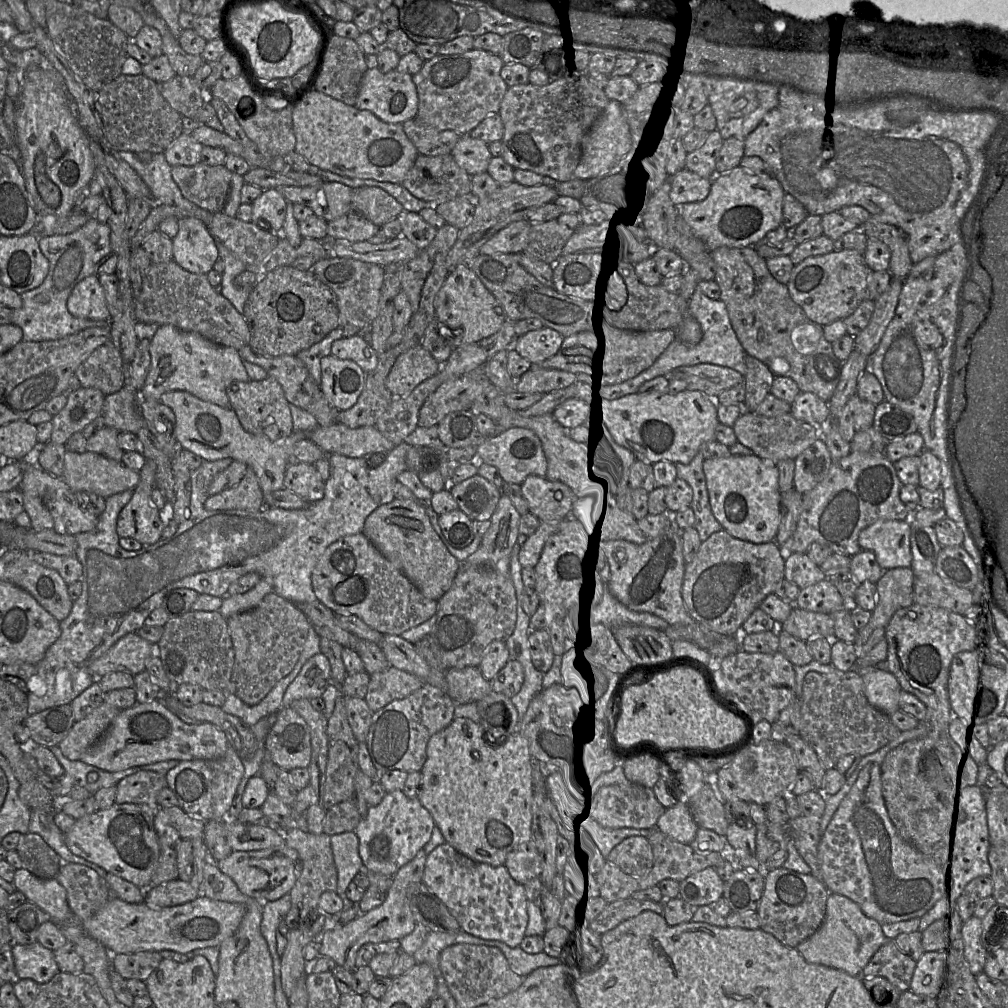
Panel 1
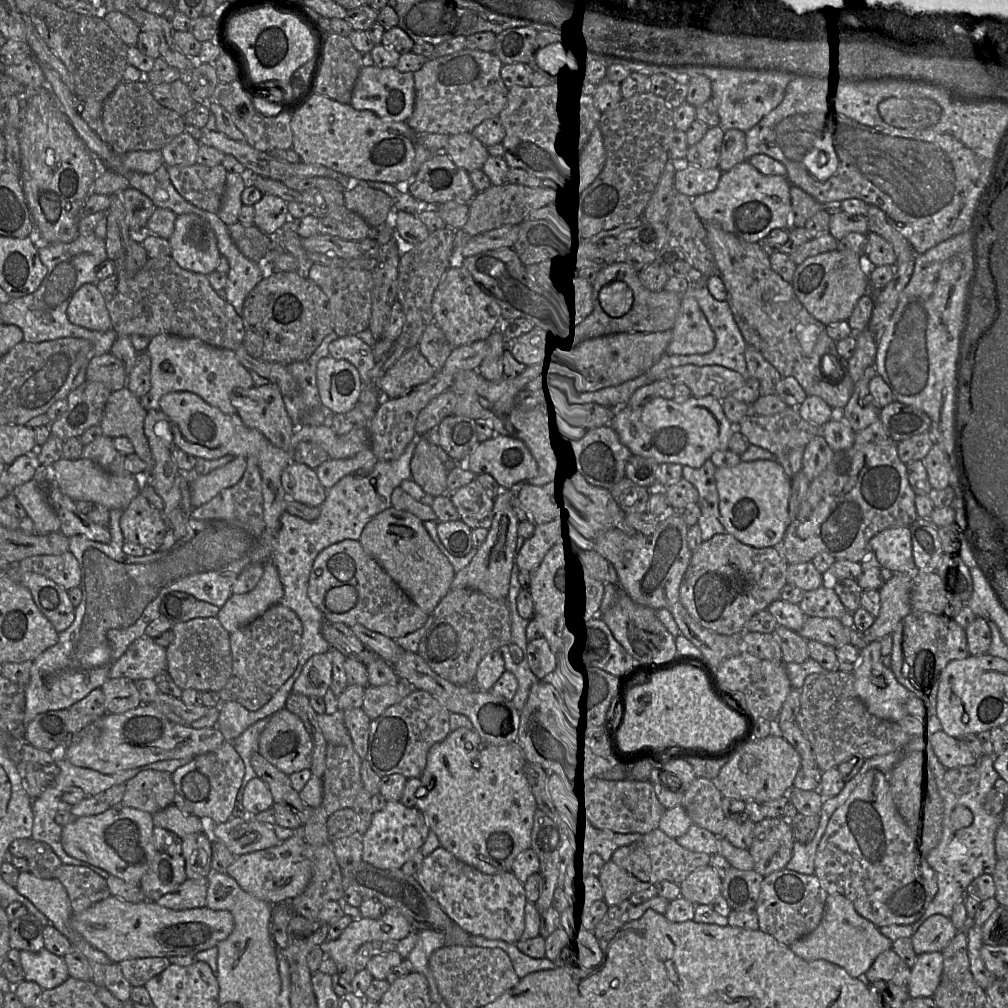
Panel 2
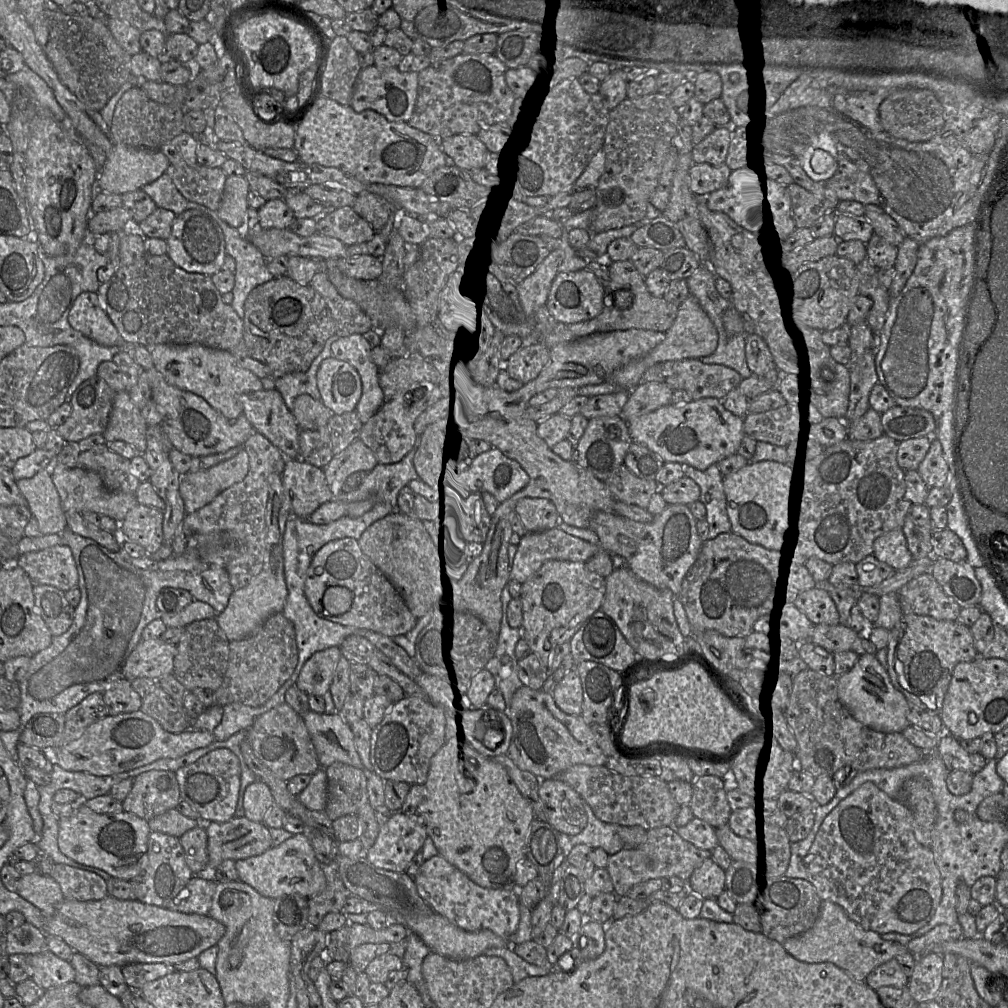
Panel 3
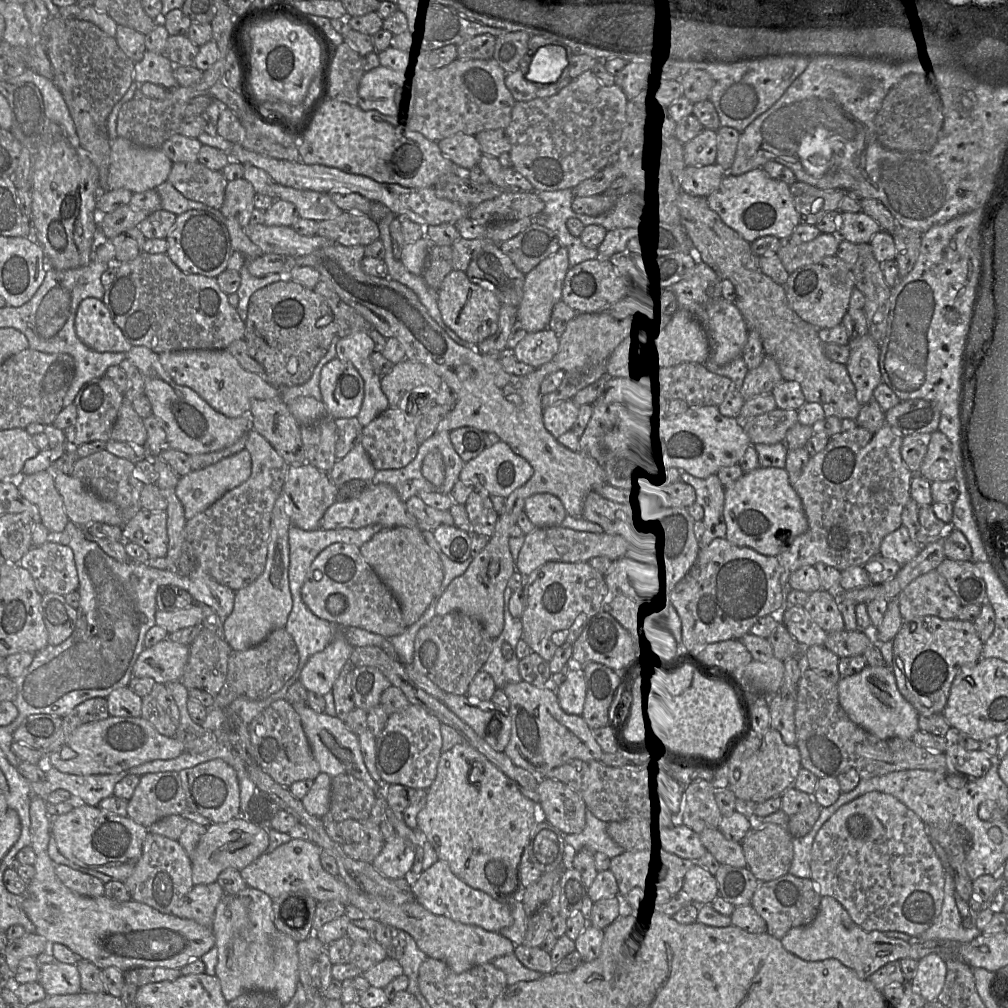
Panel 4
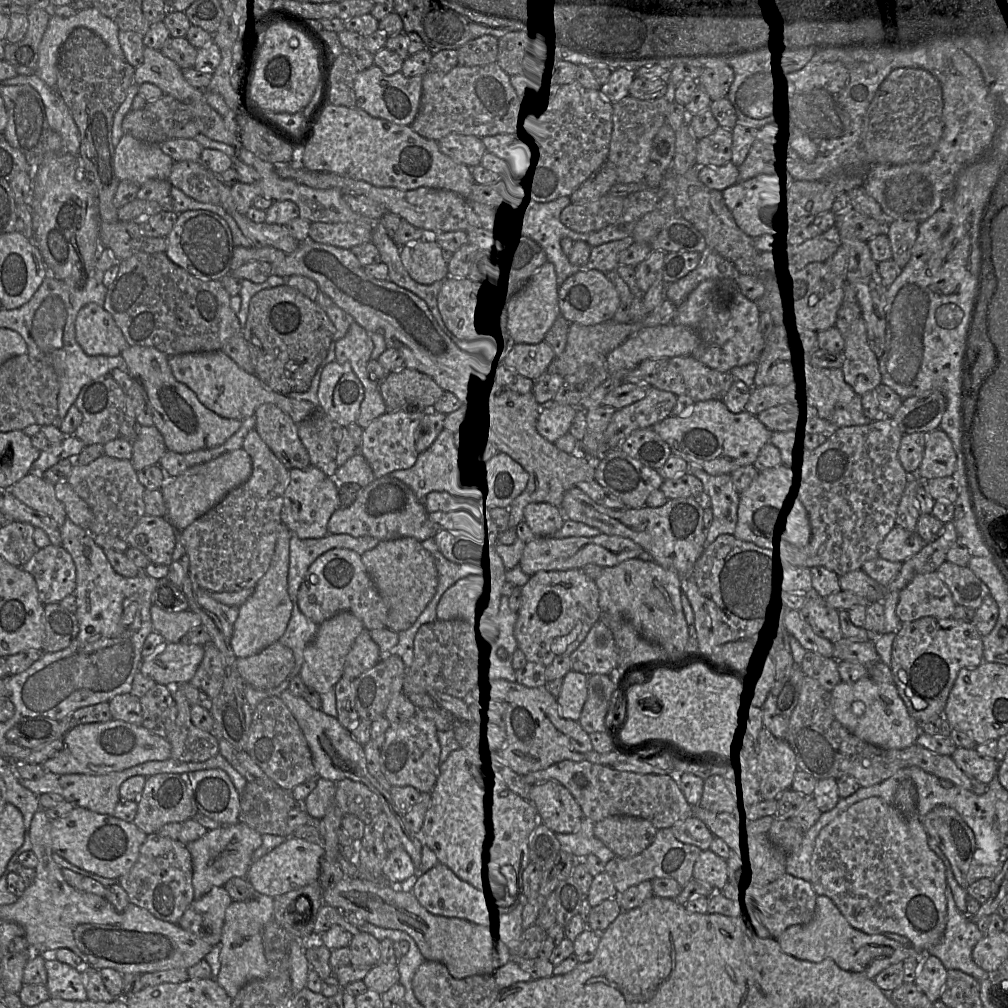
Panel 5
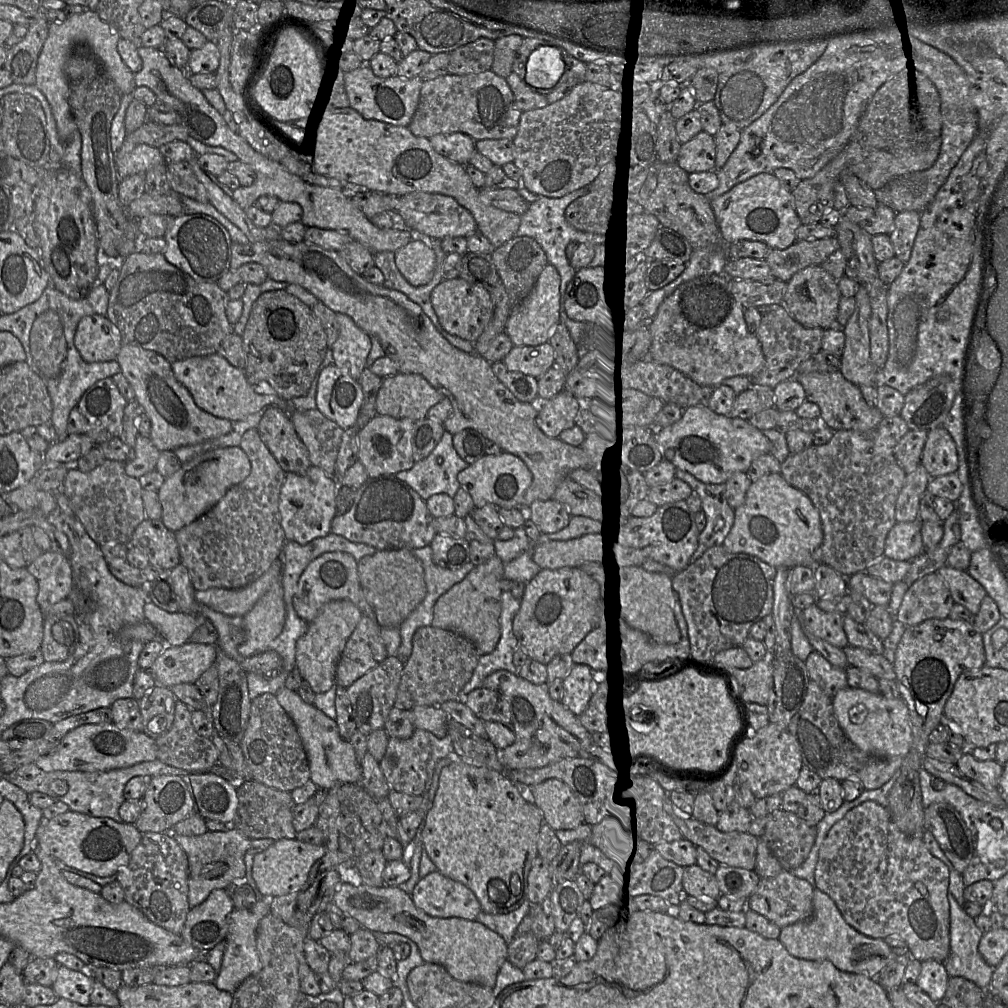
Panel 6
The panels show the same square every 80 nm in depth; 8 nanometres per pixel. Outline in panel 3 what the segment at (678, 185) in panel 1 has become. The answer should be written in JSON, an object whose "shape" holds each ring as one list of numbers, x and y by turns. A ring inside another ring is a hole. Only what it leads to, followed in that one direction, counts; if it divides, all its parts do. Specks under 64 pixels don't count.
{"shape":[[694,164,688,171,689,189,695,196,712,193,726,183,731,171,725,164]]}

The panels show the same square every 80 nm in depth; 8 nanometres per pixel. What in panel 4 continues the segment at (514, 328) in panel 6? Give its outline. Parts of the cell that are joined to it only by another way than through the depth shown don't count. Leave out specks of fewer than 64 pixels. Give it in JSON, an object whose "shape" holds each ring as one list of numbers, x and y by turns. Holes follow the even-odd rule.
{"shape":[[560,248,524,277,516,321,517,326,527,334,548,329,554,306,561,300,562,286,568,269,567,251]]}

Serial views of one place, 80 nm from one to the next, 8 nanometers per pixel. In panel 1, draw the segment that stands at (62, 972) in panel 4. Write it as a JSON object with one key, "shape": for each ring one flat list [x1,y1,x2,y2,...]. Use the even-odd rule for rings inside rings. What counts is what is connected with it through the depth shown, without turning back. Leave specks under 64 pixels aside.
{"shape":[[38,942,29,945,13,944,12,953,19,979,32,979,42,985,60,972,54,952]]}

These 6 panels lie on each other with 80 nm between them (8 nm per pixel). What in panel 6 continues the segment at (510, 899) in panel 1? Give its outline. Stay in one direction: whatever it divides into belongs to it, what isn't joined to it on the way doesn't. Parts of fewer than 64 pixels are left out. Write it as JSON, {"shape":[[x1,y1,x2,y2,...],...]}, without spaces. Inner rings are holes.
{"shape":[[438,870,420,878,411,896,417,908,433,917,476,920,482,911,478,899,468,887]]}

